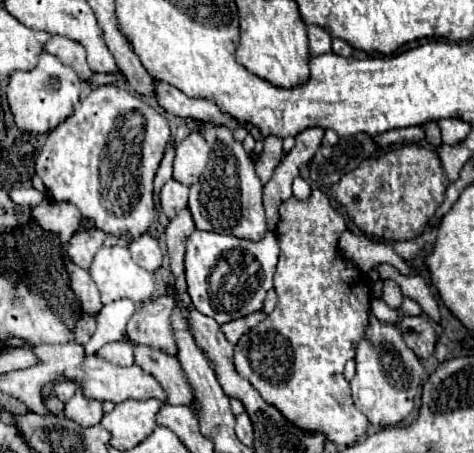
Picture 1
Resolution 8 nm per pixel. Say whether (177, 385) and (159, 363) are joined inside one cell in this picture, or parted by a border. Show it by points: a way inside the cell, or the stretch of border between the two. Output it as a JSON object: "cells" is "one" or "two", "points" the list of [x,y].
{"cells":"one","points":[[171,373]]}

